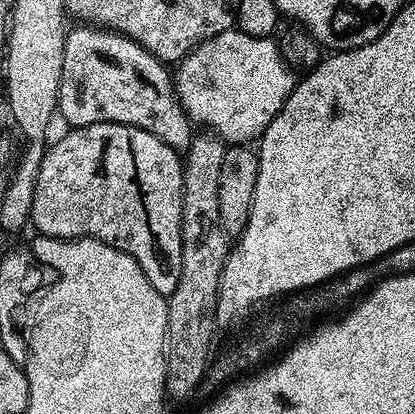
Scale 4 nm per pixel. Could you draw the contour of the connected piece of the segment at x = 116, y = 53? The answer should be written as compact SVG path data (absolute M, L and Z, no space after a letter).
M76 25L73 31L71 28L65 34L62 85L58 89L58 115L68 122L69 128L85 127L91 123L121 123L146 129L146 133L154 133L158 141L166 141L166 145L181 153L188 150L194 134L194 123L175 93L174 79L169 68L130 37L95 25Z

